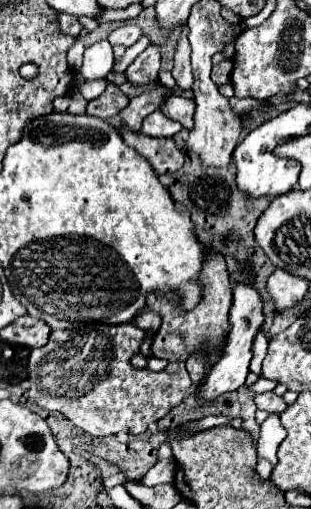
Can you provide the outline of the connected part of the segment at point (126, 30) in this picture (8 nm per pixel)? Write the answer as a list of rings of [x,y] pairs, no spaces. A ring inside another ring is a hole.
[[[125,23],[125,25],[117,27],[117,29],[115,29],[107,39],[109,39],[111,45],[121,43],[121,45],[129,47],[129,45],[133,45],[141,35],[143,35],[143,31],[141,31],[135,23]]]

